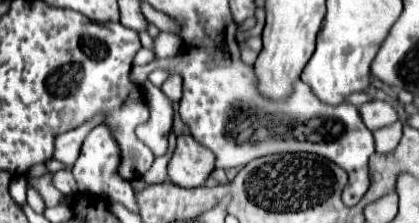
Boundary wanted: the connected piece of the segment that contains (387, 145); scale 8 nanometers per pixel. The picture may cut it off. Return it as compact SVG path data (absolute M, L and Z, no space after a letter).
M394 122L392 126L386 126L382 130L376 130L374 132L374 138L376 138L376 152L392 152L398 142L400 142L400 136L402 136L402 124L400 122Z

